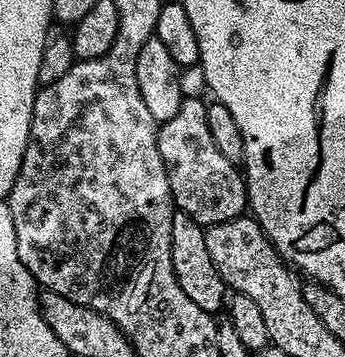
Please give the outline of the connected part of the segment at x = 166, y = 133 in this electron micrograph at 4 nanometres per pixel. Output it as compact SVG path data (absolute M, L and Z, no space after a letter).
M184 98L181 108L173 116L173 120L159 126L157 148L161 152L161 160L165 164L165 172L171 185L171 201L182 213L188 214L197 224L204 228L213 224L225 224L234 218L244 217L248 209L247 184L240 167L236 163L225 160L221 156L217 144L213 144L213 135L209 133L209 124L205 120L207 102L203 98Z

